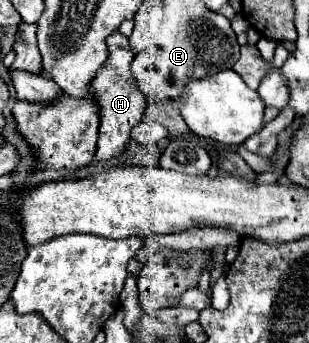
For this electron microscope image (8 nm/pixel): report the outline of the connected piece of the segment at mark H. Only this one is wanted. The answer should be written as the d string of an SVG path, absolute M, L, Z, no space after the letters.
M116 31L106 39L106 43L108 43L110 57L108 57L104 69L100 69L98 77L92 83L92 97L98 101L96 105L100 105L98 145L96 145L96 155L94 155L92 163L120 157L126 151L132 127L142 121L142 111L144 111L144 95L140 93L136 79L130 73L130 63L134 59L134 55L130 51L128 37L124 37L120 31Z

